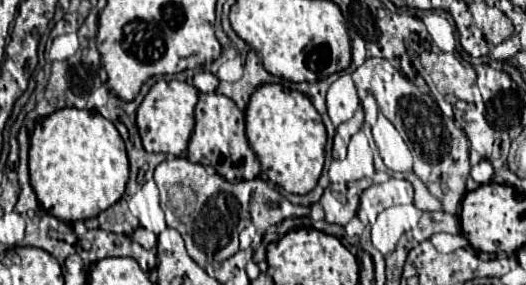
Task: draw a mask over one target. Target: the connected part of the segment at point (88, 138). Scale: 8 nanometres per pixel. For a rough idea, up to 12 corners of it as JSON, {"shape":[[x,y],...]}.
{"shape":[[62,108],[30,138],[46,212],[88,220],[120,200],[124,140]]}

